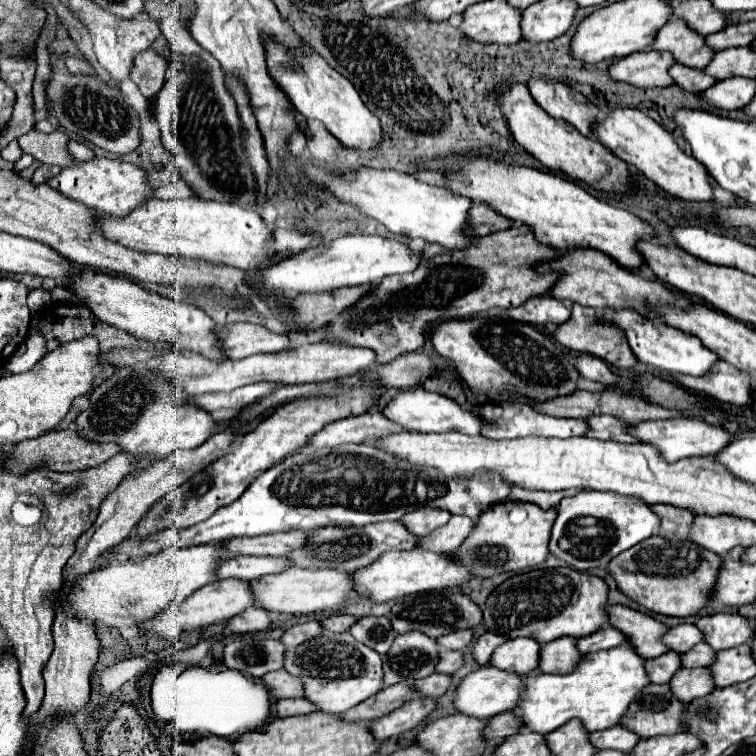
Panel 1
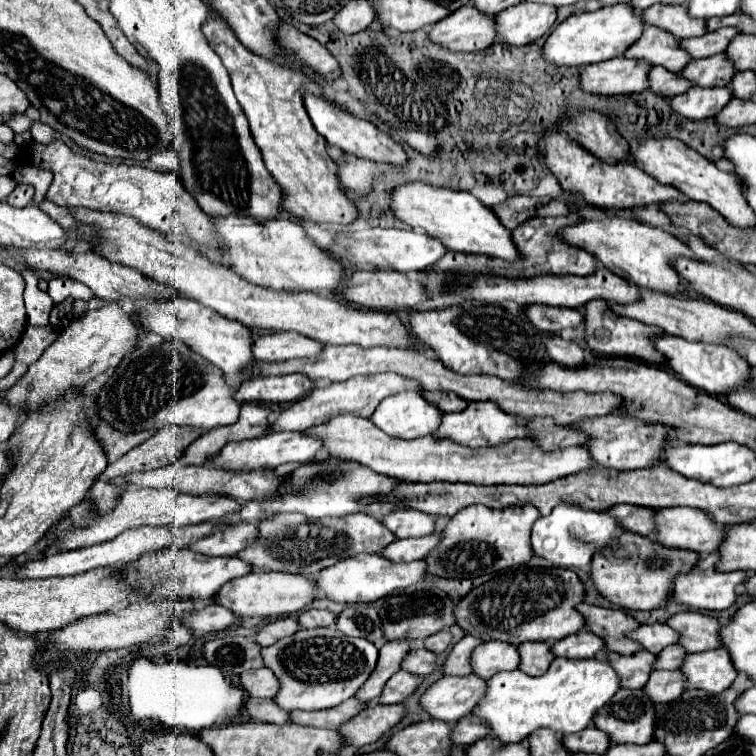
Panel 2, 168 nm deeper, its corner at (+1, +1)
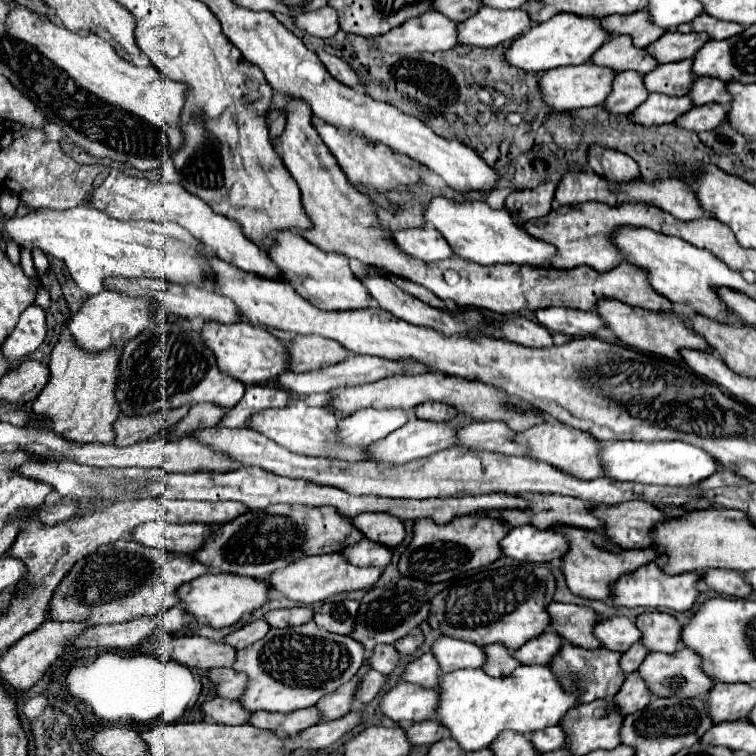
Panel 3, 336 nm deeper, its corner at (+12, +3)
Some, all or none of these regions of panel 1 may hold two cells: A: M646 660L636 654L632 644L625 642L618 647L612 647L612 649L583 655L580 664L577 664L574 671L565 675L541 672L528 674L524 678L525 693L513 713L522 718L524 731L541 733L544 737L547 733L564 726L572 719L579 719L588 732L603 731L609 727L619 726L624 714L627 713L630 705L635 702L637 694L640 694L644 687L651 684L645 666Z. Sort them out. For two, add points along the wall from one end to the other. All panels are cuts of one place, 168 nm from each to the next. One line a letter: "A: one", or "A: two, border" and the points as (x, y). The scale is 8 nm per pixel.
A: one

